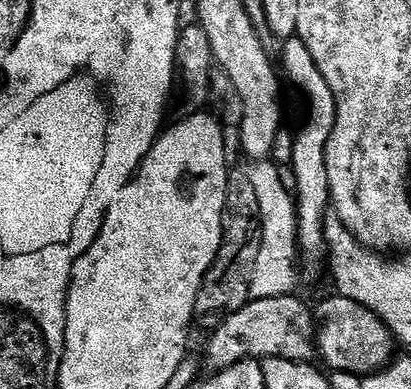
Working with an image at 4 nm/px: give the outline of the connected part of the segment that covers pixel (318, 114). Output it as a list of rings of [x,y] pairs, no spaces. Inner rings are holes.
[[[299,36],[290,37],[288,41],[282,42],[281,49],[283,49],[282,76],[289,89],[291,84],[291,89],[299,100],[299,130],[296,131],[295,142],[291,145],[291,173],[295,176],[293,196],[295,220],[299,230],[299,248],[306,256],[308,253],[311,257],[322,258],[326,250],[323,225],[329,216],[325,151],[329,143],[329,135],[335,126],[335,96],[333,91],[329,91],[329,83],[325,83],[325,79],[317,71],[317,63],[313,63],[313,55],[309,55],[309,47],[305,47]]]

